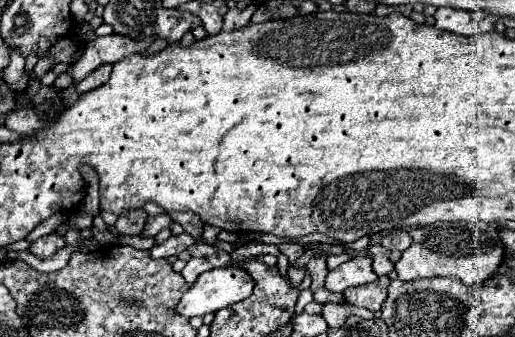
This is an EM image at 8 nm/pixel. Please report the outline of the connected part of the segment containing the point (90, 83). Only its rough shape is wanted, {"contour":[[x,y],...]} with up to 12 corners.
{"contour":[[100,65],[84,81],[76,83],[76,91],[86,93],[104,85],[112,65]]}

